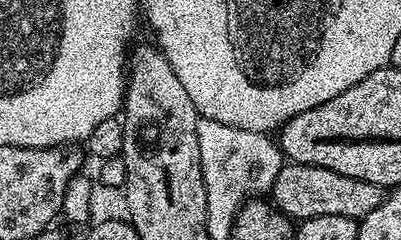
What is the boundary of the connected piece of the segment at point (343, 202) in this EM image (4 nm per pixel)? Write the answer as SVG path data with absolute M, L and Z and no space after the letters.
M287 162L271 186L269 200L295 222L321 214L341 214L360 221L381 206L384 195L385 190L379 184L361 182L361 178L349 178L349 174L337 174L337 170L325 170L321 166Z

